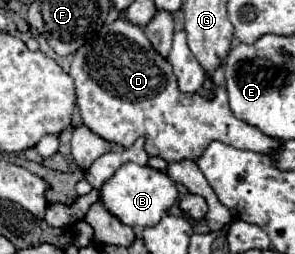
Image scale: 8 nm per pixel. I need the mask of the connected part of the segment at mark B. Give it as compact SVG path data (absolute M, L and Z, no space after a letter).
M135 163L121 165L99 189L99 201L103 207L115 215L121 223L129 227L151 227L161 221L167 209L177 201L177 187L167 173L151 167L141 167Z

